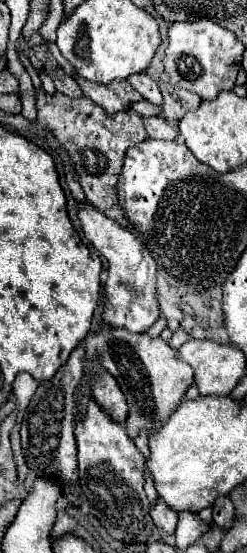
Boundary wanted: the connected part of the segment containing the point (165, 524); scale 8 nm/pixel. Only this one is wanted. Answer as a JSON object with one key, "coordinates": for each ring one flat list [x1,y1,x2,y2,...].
{"coordinates":[[160,498,156,500,156,504,150,510,150,516,152,516,152,520,154,520,154,524,156,524,158,530,174,534,174,528,178,524,178,514,170,506,166,506,164,500,160,500]]}

